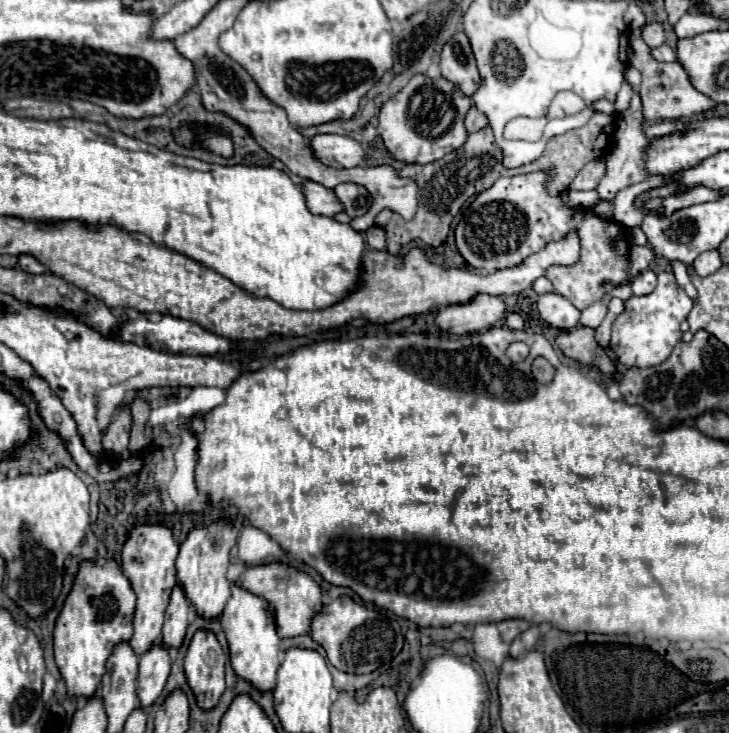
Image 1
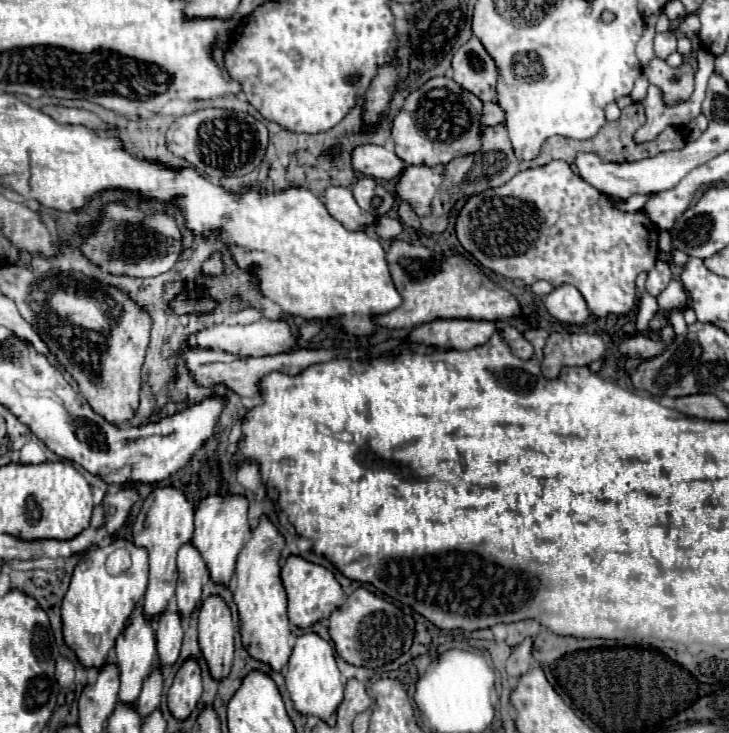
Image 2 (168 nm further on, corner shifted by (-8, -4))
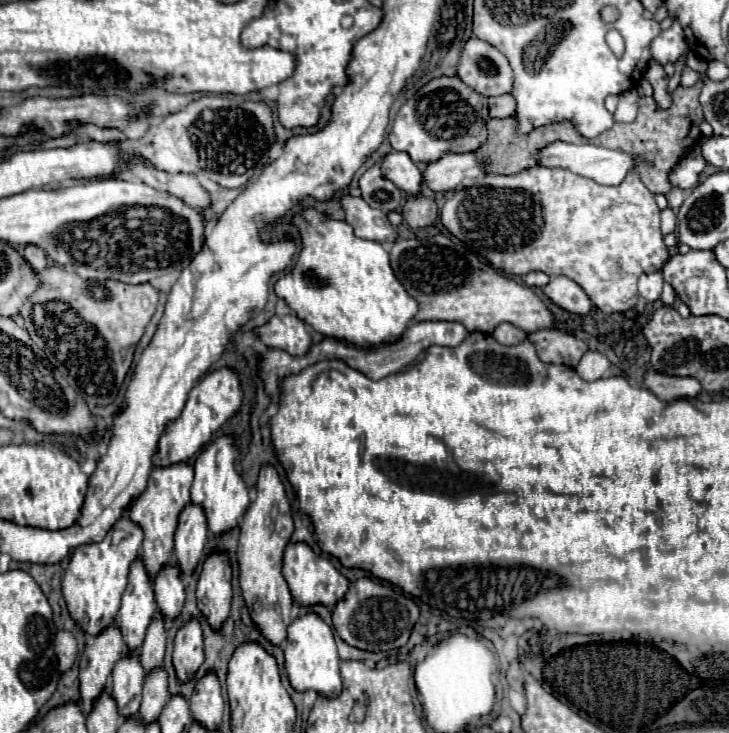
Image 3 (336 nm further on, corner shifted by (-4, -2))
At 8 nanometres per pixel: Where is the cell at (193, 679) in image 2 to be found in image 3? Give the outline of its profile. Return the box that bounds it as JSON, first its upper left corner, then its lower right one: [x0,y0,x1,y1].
[174,620,204,682]

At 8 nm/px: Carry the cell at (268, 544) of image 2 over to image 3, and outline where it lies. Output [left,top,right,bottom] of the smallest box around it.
[236,466,294,646]

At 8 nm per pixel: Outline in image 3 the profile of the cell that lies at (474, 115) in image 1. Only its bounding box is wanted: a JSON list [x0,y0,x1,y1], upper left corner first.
[488,94,516,118]

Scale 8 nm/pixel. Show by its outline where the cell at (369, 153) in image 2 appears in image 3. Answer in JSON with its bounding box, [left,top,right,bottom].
[380,152,422,194]

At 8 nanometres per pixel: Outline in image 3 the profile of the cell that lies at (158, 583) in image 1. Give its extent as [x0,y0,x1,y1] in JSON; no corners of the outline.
[128,464,194,578]

